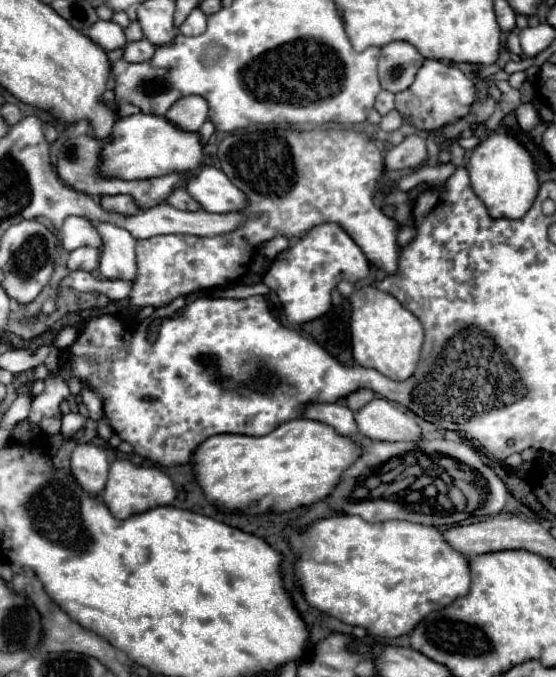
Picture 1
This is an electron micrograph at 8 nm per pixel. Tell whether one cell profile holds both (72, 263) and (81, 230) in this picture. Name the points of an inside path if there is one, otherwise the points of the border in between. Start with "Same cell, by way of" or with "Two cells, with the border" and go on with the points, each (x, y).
Two cells, with the border (66, 255), (75, 251), (75, 249), (84, 246), (103, 249)

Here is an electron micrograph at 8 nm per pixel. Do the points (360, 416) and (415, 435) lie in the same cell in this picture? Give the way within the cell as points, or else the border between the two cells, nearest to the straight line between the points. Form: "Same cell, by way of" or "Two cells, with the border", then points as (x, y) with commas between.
Same cell, by way of (403, 433)

